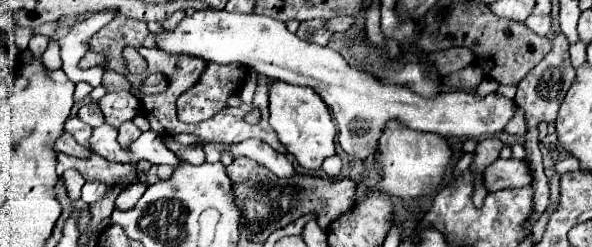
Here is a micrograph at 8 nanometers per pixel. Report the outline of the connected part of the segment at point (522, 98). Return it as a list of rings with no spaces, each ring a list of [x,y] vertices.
[[[556,33],[552,39],[552,51],[518,83],[518,93],[516,93],[516,103],[520,109],[524,109],[526,117],[528,117],[528,133],[526,133],[526,159],[532,163],[532,167],[536,167],[536,179],[532,181],[534,187],[534,199],[536,199],[536,219],[542,215],[542,211],[548,205],[550,199],[550,185],[548,185],[548,177],[544,175],[544,167],[542,167],[542,155],[538,149],[538,129],[536,125],[540,121],[546,123],[554,123],[556,121],[556,113],[558,107],[562,103],[562,99],[566,97],[568,89],[572,87],[574,79],[576,79],[576,71],[570,65],[570,43],[562,33]]]

